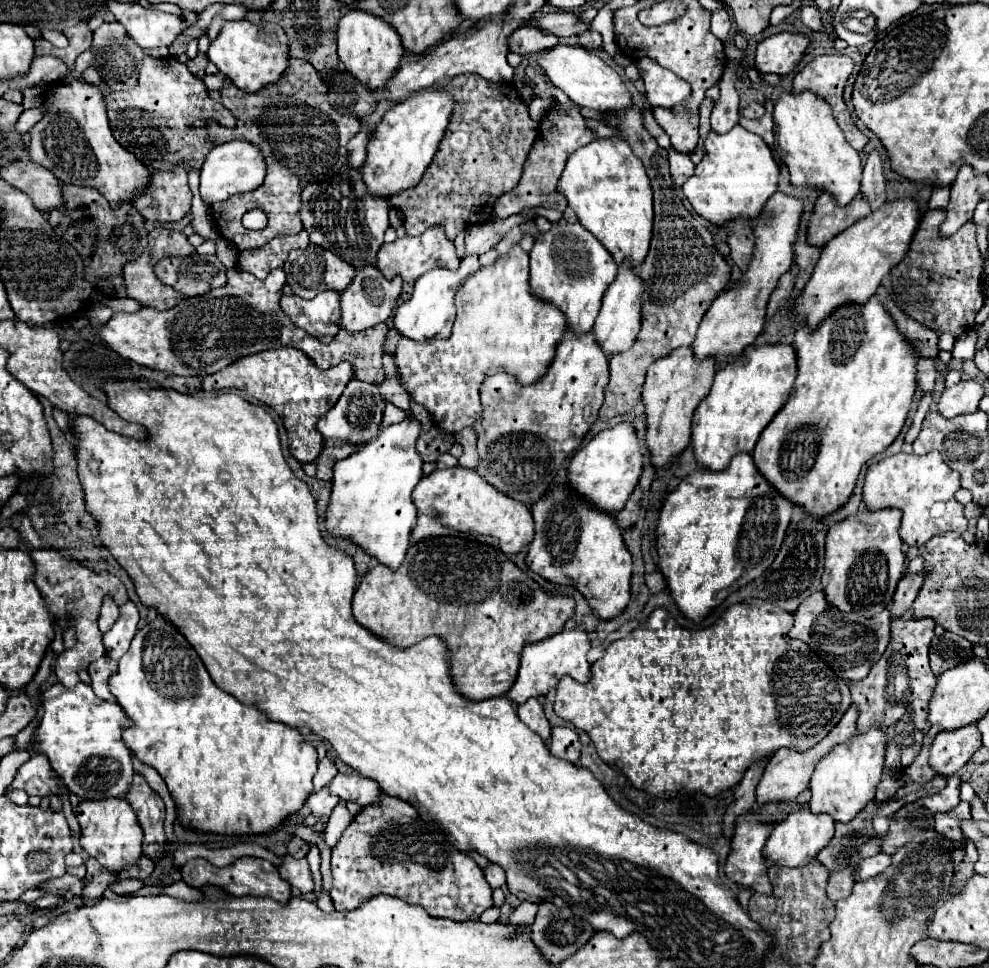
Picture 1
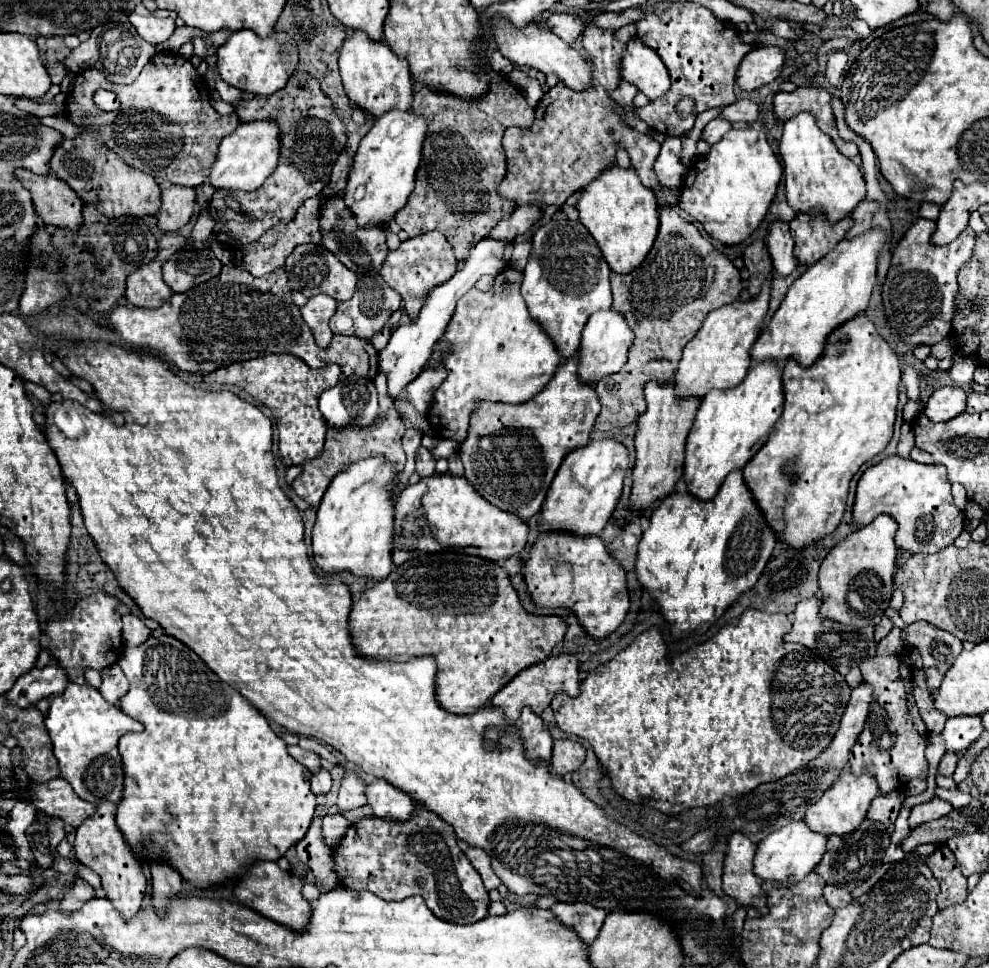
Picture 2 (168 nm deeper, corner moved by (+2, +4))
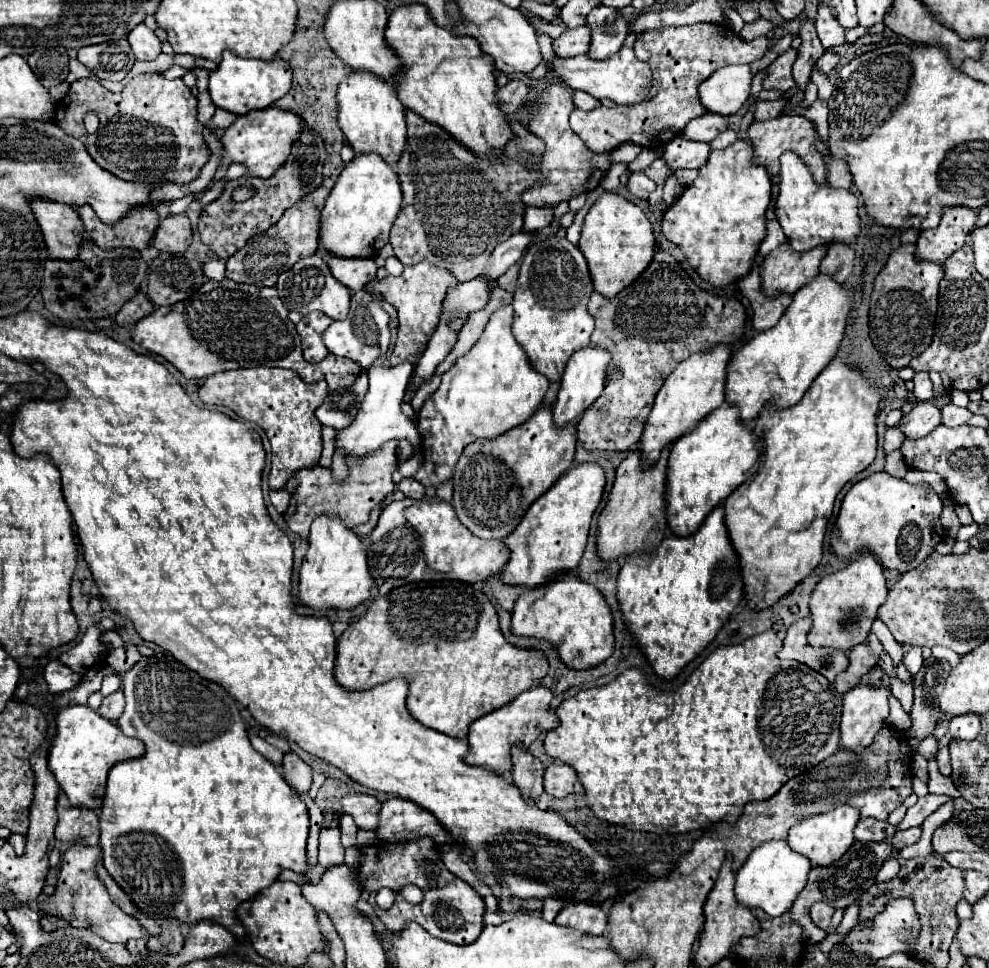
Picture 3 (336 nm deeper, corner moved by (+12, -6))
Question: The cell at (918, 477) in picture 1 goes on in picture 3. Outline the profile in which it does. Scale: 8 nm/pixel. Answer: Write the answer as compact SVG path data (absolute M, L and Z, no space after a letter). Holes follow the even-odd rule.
M872 473L870 477L852 485L846 493L836 527L838 537L832 541L832 551L840 559L850 559L854 553L872 553L882 567L906 573L920 565L934 551L934 547L946 537L940 523L942 501L924 485L910 485L904 479L896 479L888 473Z

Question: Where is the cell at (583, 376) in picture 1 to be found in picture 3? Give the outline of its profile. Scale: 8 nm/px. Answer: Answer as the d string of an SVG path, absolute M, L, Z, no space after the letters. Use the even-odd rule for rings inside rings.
M542 405L530 421L524 425L500 435L494 441L476 441L464 449L456 463L454 471L454 511L464 527L468 527L480 539L504 539L508 533L516 529L528 507L548 491L574 463L574 449L576 447L576 427L566 425L558 429L552 421L550 407Z

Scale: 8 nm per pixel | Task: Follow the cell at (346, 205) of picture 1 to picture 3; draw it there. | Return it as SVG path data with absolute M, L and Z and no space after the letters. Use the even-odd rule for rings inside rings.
M322 251L320 255L328 263L332 275L350 291L364 289L376 277L374 259L338 259L334 255L328 255L326 251Z

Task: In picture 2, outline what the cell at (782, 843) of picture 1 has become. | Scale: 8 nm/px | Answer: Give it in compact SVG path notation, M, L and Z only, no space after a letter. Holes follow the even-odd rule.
M790 821L786 827L770 833L766 839L758 843L754 873L764 881L798 883L798 879L804 879L810 873L810 869L814 869L820 863L826 851L826 841L826 835L814 833L804 821Z

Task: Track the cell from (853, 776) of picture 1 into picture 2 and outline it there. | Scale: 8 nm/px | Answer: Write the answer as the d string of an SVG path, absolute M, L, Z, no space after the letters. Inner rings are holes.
M864 767L860 775L854 775L850 769L846 769L838 775L834 785L826 789L814 805L808 807L804 821L810 825L812 831L818 831L824 835L844 835L844 833L856 831L868 813L870 801L876 795L878 795L878 783L874 775L868 771L868 767Z

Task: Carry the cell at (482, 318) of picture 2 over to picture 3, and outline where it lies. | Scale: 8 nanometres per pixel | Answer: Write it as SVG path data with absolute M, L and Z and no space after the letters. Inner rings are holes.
M512 305L494 311L476 345L442 375L440 387L424 401L418 431L422 437L422 459L430 467L420 469L422 479L416 479L424 487L438 487L450 481L466 445L478 439L500 437L516 425L526 423L542 405L550 381L532 371L532 365L526 361L524 349L510 331L512 315Z

